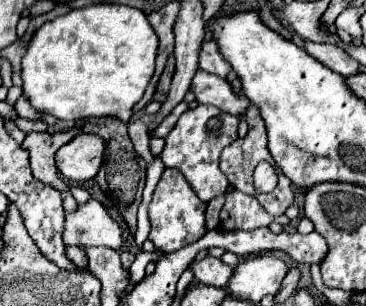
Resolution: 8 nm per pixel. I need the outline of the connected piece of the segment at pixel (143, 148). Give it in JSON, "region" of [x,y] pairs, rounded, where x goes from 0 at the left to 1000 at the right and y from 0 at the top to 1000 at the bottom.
{"region":[[[385,395],[350,405],[350,438],[366,471],[369,493],[402,536],[418,529],[423,513],[413,516],[407,490],[410,451],[402,431],[402,412]]]}

